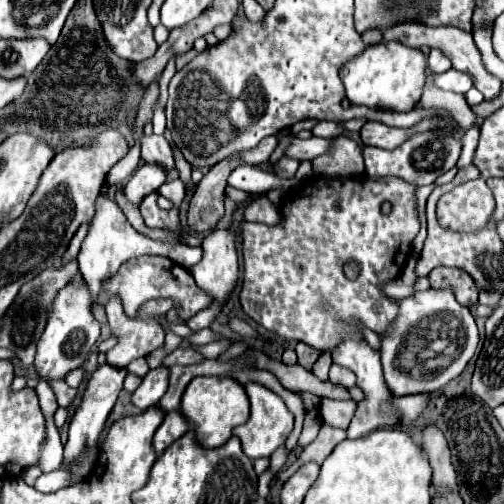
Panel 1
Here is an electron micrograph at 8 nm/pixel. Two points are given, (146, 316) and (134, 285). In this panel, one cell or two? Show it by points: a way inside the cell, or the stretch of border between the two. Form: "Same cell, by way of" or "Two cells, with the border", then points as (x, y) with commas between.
Two cells, with the border (102, 308), (112, 296), (120, 297), (123, 309), (130, 318), (136, 317), (141, 305), (151, 299), (171, 298), (174, 301), (174, 307)

